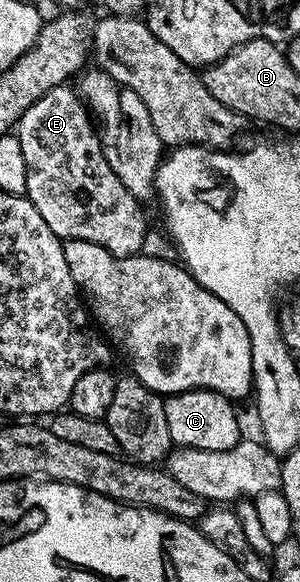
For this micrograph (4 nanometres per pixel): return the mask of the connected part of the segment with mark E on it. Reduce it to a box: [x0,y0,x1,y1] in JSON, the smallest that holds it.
[17,83,147,254]

